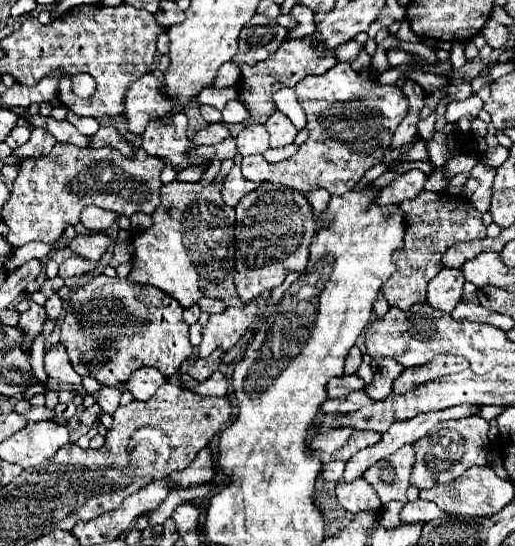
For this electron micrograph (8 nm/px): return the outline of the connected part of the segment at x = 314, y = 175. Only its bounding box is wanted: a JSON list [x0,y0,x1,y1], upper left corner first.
[241,62,409,196]

